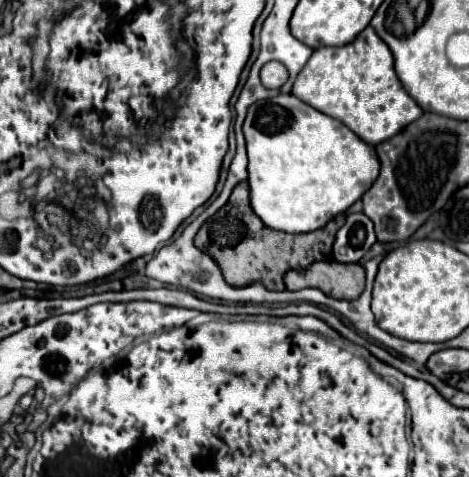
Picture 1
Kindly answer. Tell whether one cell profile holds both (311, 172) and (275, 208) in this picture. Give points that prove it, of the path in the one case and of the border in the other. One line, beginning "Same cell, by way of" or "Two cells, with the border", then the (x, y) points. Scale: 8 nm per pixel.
Same cell, by way of (289, 186)

